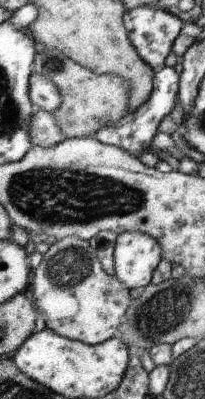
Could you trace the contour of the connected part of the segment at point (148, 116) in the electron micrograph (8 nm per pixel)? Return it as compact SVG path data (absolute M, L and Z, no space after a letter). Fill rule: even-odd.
M164 66L160 68L155 73L153 91L149 100L122 123L116 126L105 126L101 130L95 130L95 134L91 134L91 137L99 140L102 144L123 148L123 150L127 150L130 154L139 157L142 153L146 152L145 150L147 148L151 148L151 142L153 142L153 138L158 134L157 128L159 127L160 121L177 104L179 82L180 75L176 72L175 67L169 68Z

